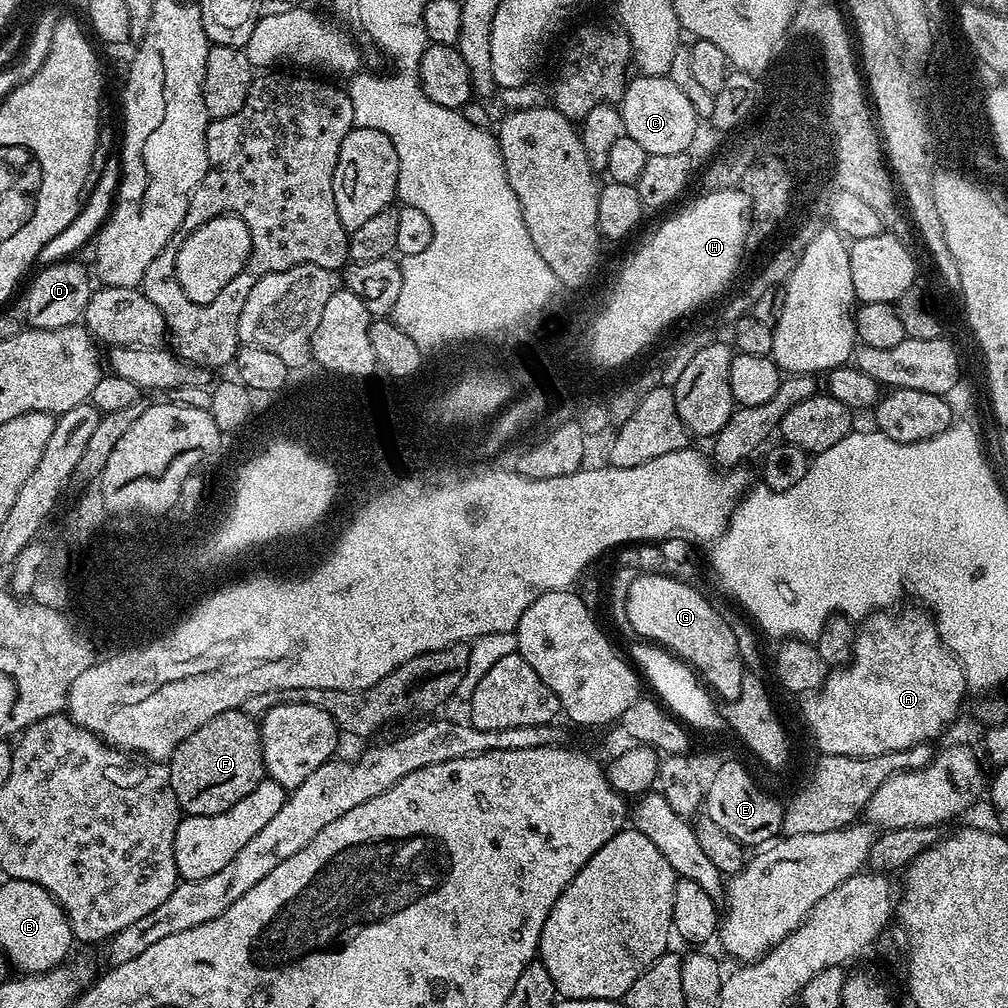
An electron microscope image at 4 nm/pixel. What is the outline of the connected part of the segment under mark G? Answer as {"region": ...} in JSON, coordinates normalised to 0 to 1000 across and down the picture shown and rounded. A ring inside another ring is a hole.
{"region":[[[635,571],[625,581],[624,592],[621,593],[621,609],[624,611],[625,621],[628,622],[632,632],[662,644],[668,651],[674,652],[680,659],[689,664],[690,670],[715,695],[730,694],[736,688],[737,675],[740,670],[737,653],[732,647],[732,637],[729,636],[724,621],[720,621],[716,607],[713,607],[690,583],[692,582],[679,579],[667,571]]]}

